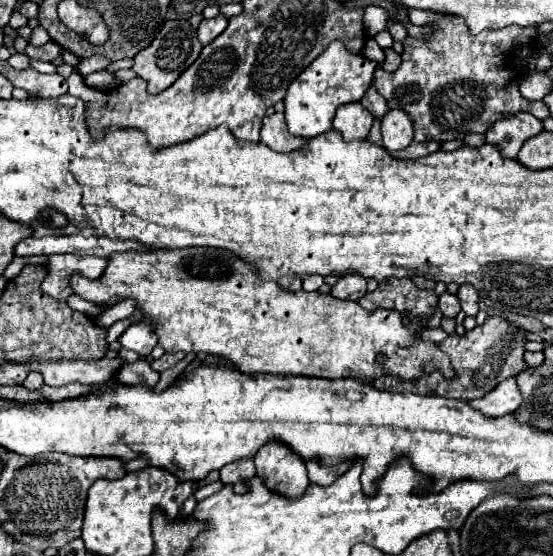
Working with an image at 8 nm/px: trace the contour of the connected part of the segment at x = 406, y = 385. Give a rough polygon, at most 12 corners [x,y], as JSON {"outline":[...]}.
{"outline":[[489,316],[439,348],[457,378],[373,386],[471,402],[529,368],[523,328]]}

